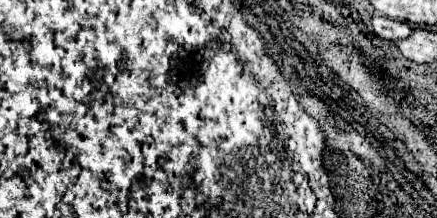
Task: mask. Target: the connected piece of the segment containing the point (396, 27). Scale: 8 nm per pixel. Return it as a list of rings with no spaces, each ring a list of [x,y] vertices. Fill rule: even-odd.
[[[384,16],[374,18],[374,20],[372,20],[372,28],[374,28],[374,32],[376,32],[380,38],[390,40],[390,42],[408,38],[408,34],[412,34],[410,24],[400,22],[400,20],[392,20],[392,18],[384,18]]]

